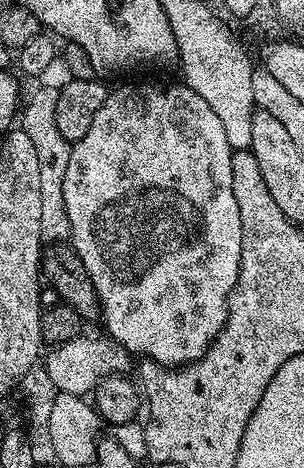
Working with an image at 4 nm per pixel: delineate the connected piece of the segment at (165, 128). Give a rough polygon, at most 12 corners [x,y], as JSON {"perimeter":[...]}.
{"perimeter":[[111,87],[64,170],[105,335],[181,366],[240,274],[232,150]]}

